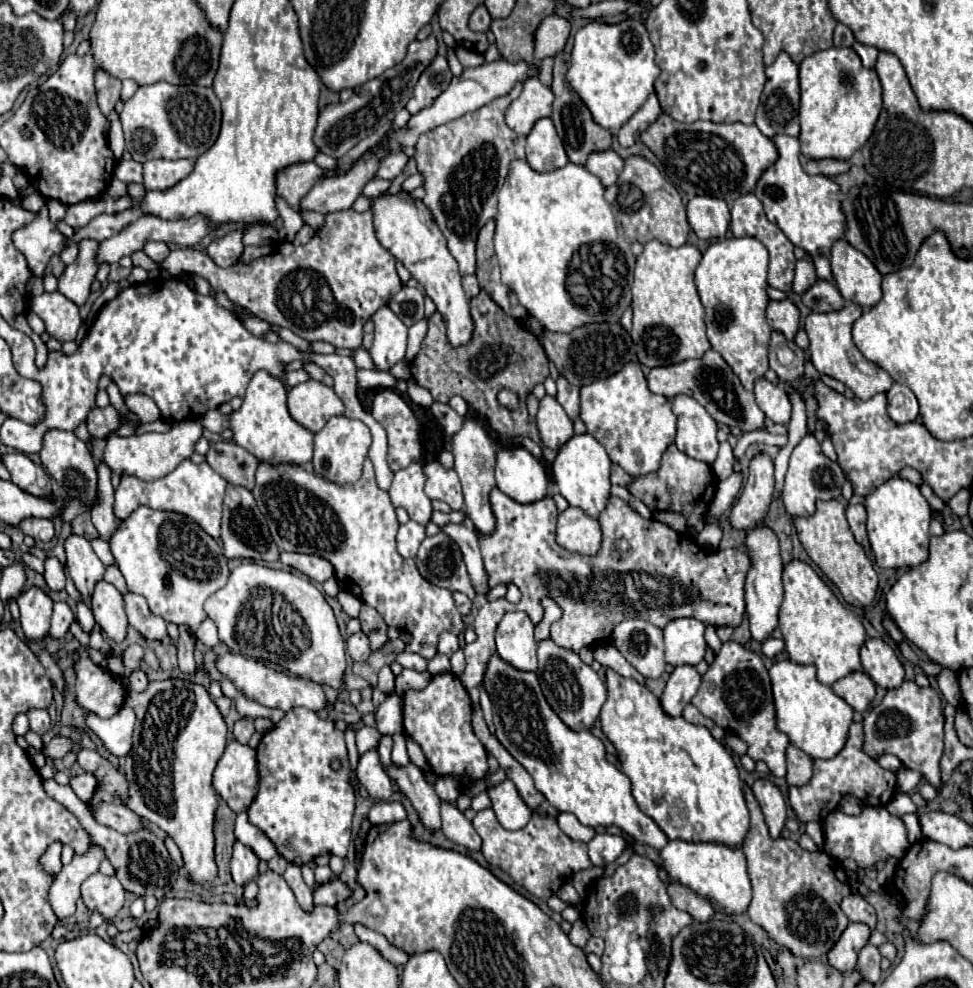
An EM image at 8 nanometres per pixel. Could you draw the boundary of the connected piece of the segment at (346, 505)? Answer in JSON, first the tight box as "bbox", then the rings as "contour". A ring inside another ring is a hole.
{"bbox":[253,459,463,659],"contour":[[[365,459],[363,475],[357,483],[337,485],[309,473],[293,463],[263,463],[257,467],[255,473],[255,487],[253,497],[261,513],[267,519],[267,527],[273,535],[273,541],[281,551],[297,551],[297,553],[313,553],[327,557],[335,565],[335,575],[339,587],[345,591],[355,593],[363,603],[377,609],[383,617],[395,617],[397,625],[411,635],[405,651],[419,653],[425,659],[431,659],[437,653],[437,637],[441,631],[449,631],[459,635],[463,631],[463,621],[459,611],[453,605],[453,597],[449,589],[435,589],[429,581],[425,581],[413,559],[403,559],[395,549],[395,535],[399,529],[399,521],[395,517],[395,507],[389,499],[389,493],[383,491],[375,481],[375,469],[371,459]]]}

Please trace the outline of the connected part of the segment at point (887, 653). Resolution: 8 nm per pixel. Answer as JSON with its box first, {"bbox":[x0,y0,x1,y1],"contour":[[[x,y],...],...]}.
{"bbox":[861,639,905,689],"contour":[[[867,639],[861,647],[863,671],[883,689],[899,687],[905,671],[893,649],[883,639]]]}

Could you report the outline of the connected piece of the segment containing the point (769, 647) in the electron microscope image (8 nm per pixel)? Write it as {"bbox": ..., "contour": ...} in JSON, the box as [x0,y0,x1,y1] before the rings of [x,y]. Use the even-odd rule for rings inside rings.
{"bbox":[763,637,785,659],"contour":[[[769,637],[769,639],[763,643],[763,655],[767,655],[767,657],[773,659],[783,647],[785,647],[785,643],[783,643],[781,639],[773,639],[773,637]]]}

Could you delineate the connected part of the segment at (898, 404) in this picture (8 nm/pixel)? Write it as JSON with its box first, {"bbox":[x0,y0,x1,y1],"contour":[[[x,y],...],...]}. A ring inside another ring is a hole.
{"bbox":[887,383,919,423],"contour":[[[893,383],[887,391],[887,411],[895,423],[909,423],[919,417],[919,403],[907,385]]]}

